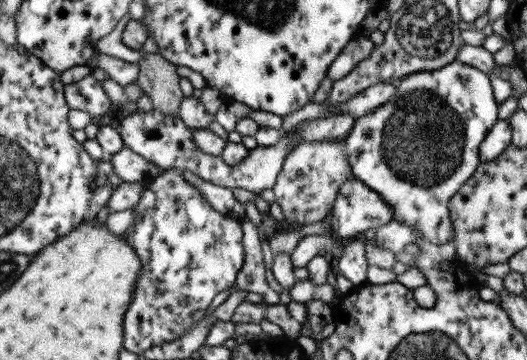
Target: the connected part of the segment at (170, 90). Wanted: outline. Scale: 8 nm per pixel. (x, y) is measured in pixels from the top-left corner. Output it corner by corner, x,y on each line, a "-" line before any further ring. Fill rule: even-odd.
147,53
138,61
141,67
138,84
153,100
154,107
165,115
178,115
183,98
175,64
159,53

